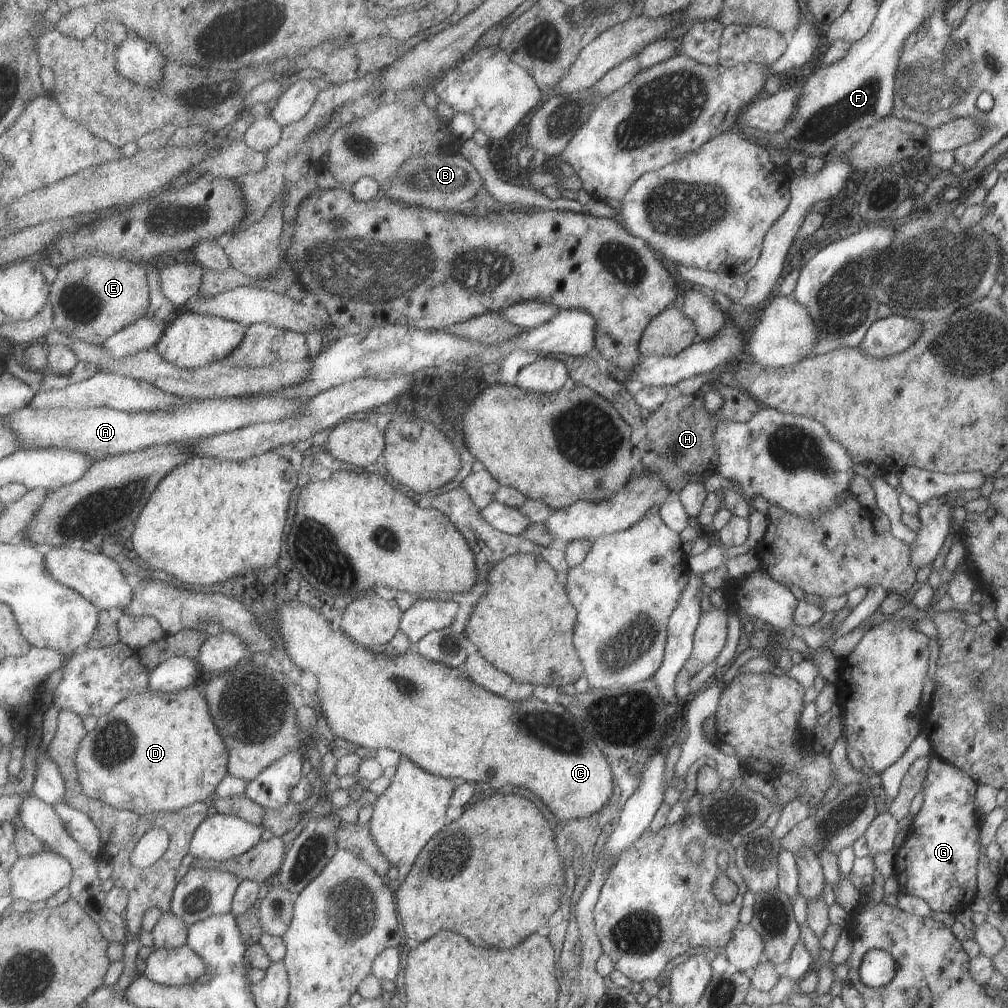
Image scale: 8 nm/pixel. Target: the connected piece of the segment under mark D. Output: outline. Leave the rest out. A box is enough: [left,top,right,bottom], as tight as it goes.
[76,687,230,815]

